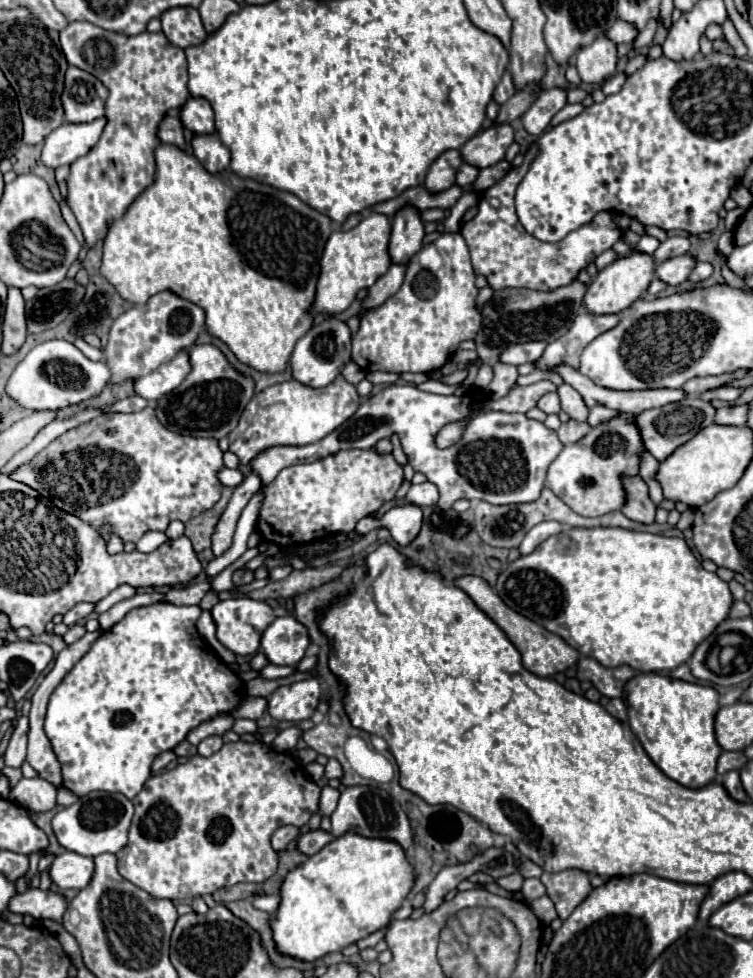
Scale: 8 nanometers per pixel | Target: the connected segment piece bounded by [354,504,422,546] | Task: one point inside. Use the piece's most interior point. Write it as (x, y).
(404, 522)

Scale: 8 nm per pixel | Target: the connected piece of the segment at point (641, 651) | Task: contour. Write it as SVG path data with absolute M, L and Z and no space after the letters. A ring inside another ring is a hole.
M572 528L572 530L564 530L556 536L550 536L532 554L520 556L518 560L510 562L508 568L504 572L500 572L494 590L508 608L538 622L548 632L560 636L566 644L576 648L582 656L590 656L608 668L626 664L626 666L634 668L636 672L662 672L662 670L674 670L680 664L684 664L692 656L694 648L706 636L710 636L710 632L714 632L714 628L728 616L728 610L734 602L734 598L728 590L728 584L724 580L720 580L716 574L704 570L700 560L692 554L692 550L688 548L688 544L682 538L656 536L656 534L648 534L648 532L632 532L632 530L624 530L624 528Z

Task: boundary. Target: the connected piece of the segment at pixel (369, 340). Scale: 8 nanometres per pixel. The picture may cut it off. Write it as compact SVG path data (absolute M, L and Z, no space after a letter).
M442 234L438 240L432 242L442 256L442 268L436 272L424 270L414 256L408 264L404 284L396 294L392 294L384 304L370 308L364 312L360 320L358 332L352 336L352 360L364 372L424 372L432 374L440 370L450 356L458 350L458 344L464 340L474 340L480 326L482 326L482 310L476 306L476 274L472 270L468 246L460 234Z

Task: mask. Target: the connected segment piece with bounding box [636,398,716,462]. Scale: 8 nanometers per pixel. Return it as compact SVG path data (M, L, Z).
M686 398L678 404L666 404L662 408L652 408L650 412L642 412L636 416L638 428L642 428L642 440L646 444L646 450L658 460L664 462L678 446L686 444L690 438L694 438L702 428L714 424L716 408L702 398Z

